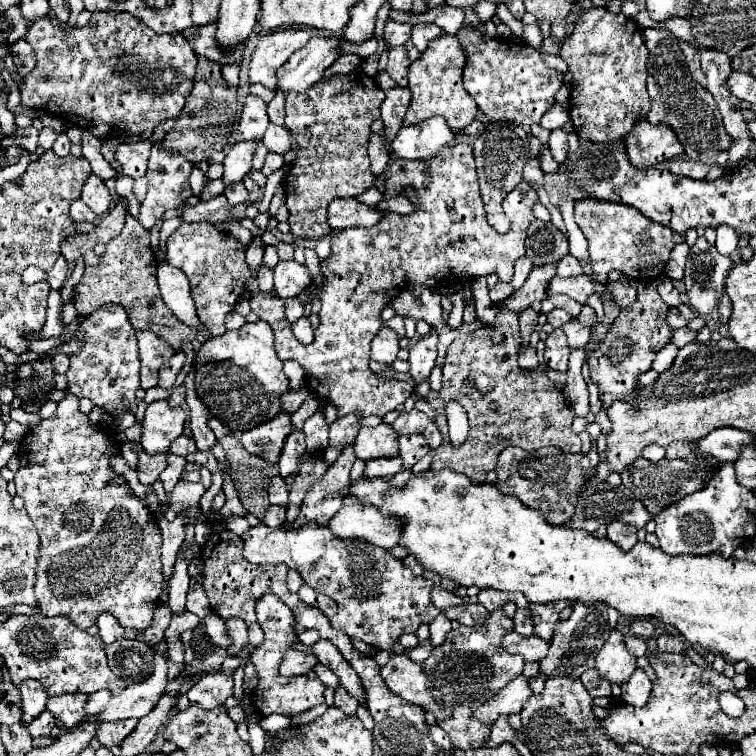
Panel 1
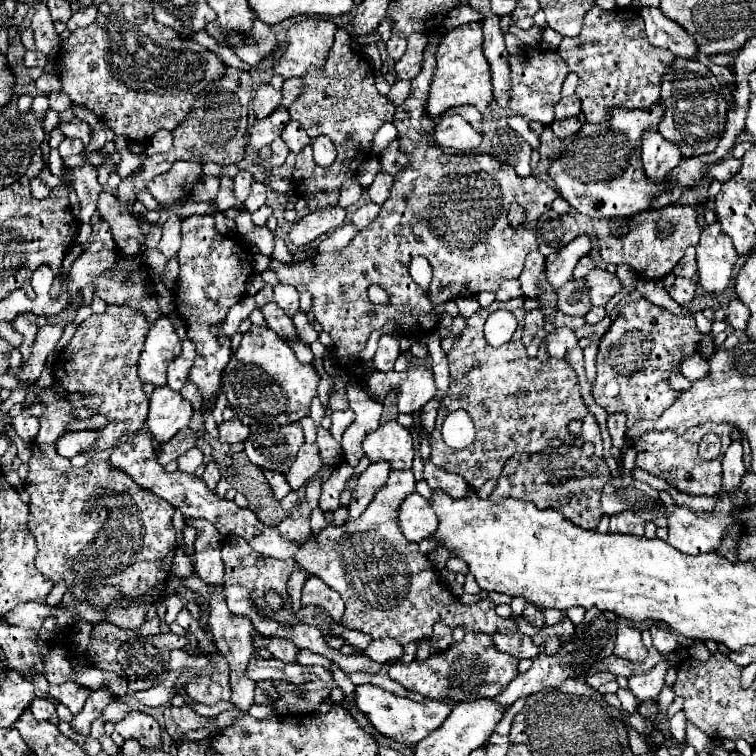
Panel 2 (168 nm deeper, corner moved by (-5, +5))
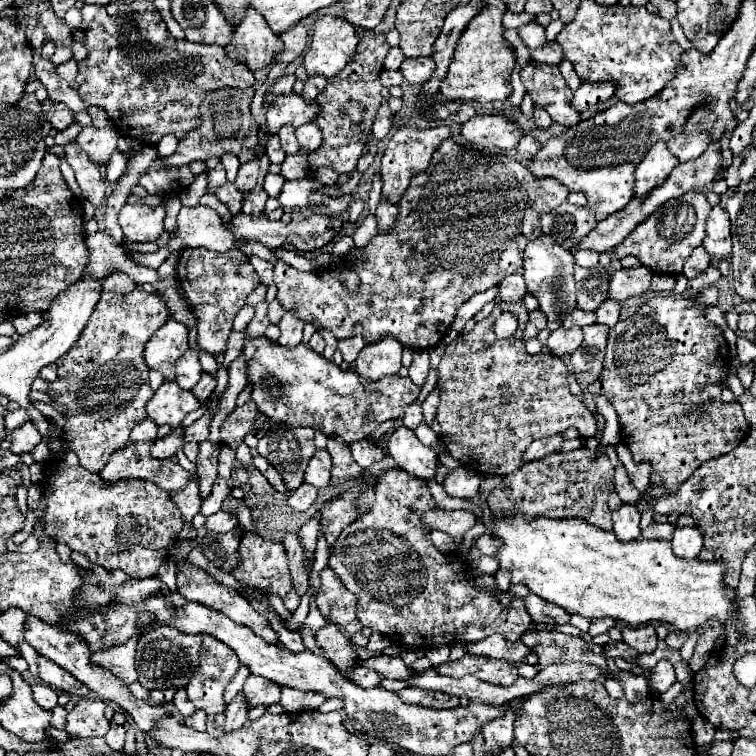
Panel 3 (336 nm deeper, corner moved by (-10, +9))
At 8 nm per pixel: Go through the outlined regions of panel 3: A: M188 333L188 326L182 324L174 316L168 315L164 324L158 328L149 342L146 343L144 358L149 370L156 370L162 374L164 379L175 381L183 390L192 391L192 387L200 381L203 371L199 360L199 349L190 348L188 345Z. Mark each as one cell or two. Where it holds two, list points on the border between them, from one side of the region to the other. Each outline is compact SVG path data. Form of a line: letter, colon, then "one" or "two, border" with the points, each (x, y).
A: two, border (189, 347), (174, 363), (175, 380)

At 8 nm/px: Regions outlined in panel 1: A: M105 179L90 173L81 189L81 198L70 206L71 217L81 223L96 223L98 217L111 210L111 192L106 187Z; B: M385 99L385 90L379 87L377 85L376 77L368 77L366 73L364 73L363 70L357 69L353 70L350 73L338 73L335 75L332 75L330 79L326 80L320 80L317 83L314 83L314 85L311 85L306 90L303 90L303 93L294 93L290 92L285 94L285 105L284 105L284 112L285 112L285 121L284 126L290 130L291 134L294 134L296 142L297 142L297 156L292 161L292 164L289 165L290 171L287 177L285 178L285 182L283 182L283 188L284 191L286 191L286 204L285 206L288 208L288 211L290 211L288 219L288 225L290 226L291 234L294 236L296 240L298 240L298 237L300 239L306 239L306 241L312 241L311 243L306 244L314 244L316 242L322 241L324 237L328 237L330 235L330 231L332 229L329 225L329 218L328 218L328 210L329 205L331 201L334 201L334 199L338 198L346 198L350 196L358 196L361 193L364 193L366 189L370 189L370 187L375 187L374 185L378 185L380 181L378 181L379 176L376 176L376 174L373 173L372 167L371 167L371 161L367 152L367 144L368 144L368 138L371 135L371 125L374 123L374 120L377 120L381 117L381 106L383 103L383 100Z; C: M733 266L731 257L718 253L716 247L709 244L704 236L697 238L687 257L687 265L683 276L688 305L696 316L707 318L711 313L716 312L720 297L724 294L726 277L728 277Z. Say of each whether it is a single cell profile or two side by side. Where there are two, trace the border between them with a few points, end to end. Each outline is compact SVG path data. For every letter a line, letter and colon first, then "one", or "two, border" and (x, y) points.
A: two, border (81, 197), (81, 200), (97, 217)
B: one
C: one

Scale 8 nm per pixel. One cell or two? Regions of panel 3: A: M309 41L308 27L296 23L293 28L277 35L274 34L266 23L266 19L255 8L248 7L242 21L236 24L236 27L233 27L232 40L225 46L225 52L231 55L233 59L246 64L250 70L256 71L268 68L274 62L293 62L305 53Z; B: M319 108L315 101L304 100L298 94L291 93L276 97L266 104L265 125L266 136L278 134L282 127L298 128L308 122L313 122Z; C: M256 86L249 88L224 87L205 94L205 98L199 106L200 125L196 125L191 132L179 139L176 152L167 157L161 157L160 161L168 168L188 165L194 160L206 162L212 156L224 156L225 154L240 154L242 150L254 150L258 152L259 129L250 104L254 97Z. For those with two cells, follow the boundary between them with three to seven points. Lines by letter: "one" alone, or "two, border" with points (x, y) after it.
A: two, border (279, 35), (282, 47), (273, 56), (273, 62)
B: one
C: one

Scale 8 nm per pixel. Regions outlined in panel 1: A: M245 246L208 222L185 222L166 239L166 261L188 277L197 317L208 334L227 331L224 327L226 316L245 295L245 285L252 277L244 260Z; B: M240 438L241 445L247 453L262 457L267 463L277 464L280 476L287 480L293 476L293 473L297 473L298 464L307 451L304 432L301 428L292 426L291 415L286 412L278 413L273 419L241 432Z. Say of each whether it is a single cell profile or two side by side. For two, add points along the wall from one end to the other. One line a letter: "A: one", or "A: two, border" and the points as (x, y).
A: one
B: two, border (293, 427), (284, 439), (280, 455), (276, 461), (277, 463)

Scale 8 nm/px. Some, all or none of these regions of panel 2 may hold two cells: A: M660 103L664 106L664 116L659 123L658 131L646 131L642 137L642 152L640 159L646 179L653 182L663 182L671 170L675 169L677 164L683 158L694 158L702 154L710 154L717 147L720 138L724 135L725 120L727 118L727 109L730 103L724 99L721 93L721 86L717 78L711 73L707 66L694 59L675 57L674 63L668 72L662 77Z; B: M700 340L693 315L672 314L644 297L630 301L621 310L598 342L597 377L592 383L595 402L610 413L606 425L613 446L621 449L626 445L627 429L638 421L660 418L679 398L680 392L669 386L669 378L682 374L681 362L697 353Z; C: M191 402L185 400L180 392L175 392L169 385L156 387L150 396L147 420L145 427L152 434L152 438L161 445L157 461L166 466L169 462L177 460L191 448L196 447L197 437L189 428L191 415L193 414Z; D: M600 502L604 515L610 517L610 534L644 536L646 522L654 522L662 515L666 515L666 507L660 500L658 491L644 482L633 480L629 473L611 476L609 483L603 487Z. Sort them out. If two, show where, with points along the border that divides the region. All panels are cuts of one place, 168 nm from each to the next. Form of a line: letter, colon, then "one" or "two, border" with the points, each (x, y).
A: two, border (658, 130), (665, 139), (678, 148), (683, 157)
B: two, border (610, 413), (617, 411), (623, 413), (626, 418), (625, 424), (628, 428)
C: two, border (188, 427), (183, 427), (172, 438), (160, 444)
D: two, border (610, 517), (614, 513), (628, 509), (636, 512), (645, 522)

